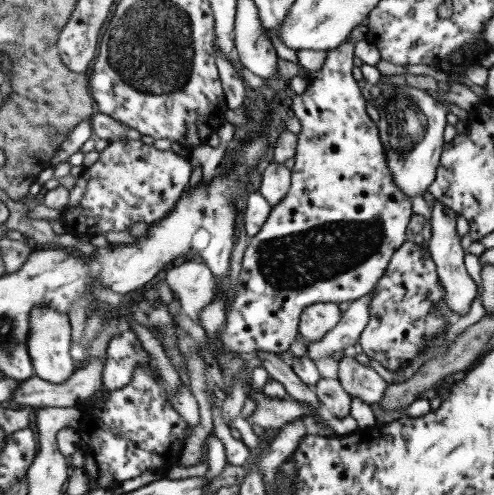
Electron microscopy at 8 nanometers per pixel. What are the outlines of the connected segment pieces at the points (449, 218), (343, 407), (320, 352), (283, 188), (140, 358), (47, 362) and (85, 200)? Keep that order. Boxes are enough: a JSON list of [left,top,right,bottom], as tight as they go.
[[427,202,478,317],[313,378,352,418],[306,293,371,362],[257,162,291,206],[100,329,162,398],[28,304,77,385],[61,139,192,237]]

